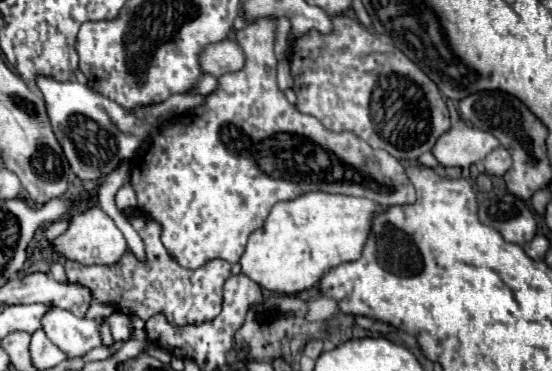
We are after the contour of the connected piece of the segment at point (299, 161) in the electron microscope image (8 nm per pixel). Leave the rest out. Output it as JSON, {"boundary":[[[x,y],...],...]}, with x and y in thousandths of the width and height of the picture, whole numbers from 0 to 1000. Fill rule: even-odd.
{"boundary":[[[467,54],[464,65],[453,65],[446,75],[438,75],[435,86],[428,86],[428,113],[435,119],[438,140],[442,140],[442,156],[446,156],[446,173],[435,194],[417,194],[417,199],[406,199],[395,210],[395,237],[373,259],[370,280],[362,286],[351,286],[348,296],[333,302],[322,313],[322,334],[315,350],[293,350],[279,361],[268,404],[264,404],[264,388],[254,399],[246,431],[243,431],[243,447],[239,447],[239,507],[246,512],[246,528],[250,528],[250,561],[272,582],[275,593],[283,593],[290,609],[293,609],[293,658],[297,668],[304,674],[304,685],[330,717],[330,722],[341,722],[341,728],[355,728],[362,717],[370,717],[373,706],[388,701],[388,695],[399,695],[399,701],[409,701],[417,712],[428,712],[435,701],[435,690],[442,685],[442,668],[446,668],[446,652],[449,652],[449,636],[464,620],[471,620],[478,609],[478,593],[486,588],[486,571],[493,566],[496,550],[504,544],[518,544],[518,539],[533,539],[554,518],[569,518],[569,512],[580,512],[580,518],[609,518],[609,523],[630,523],[630,528],[656,528],[656,534],[670,534],[692,555],[725,555],[725,550],[750,550],[754,544],[754,512],[746,507],[746,491],[739,485],[736,464],[732,464],[732,447],[725,431],[717,431],[714,420],[707,420],[703,410],[696,404],[674,404],[659,377],[652,377],[649,367],[641,367],[638,356],[620,356],[620,361],[609,361],[609,356],[598,356],[591,350],[572,318],[565,313],[554,313],[547,302],[540,302],[514,259],[514,248],[504,237],[500,226],[500,156],[496,156],[496,75],[500,75],[500,54]],[[264,415],[275,426],[272,442],[268,442],[268,458],[264,458]]]}

